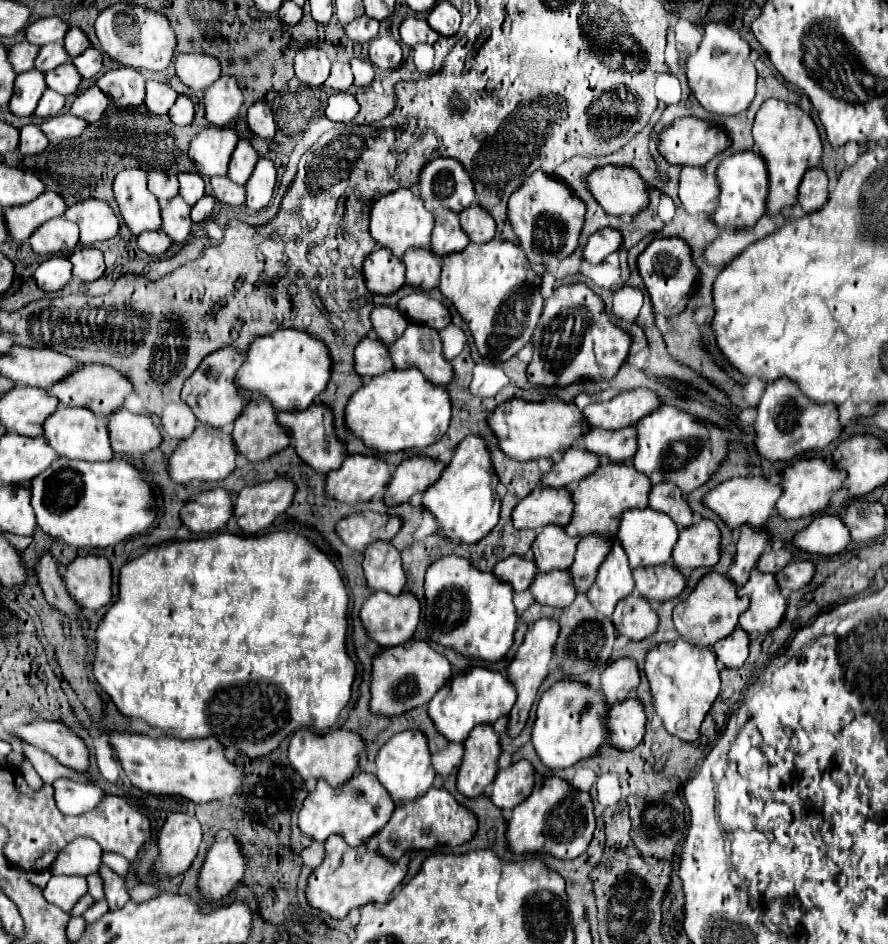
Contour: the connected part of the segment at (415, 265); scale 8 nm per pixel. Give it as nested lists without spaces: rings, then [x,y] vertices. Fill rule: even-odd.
[[[408,249],[402,261],[406,265],[406,285],[418,289],[434,289],[440,283],[440,259],[432,249]]]

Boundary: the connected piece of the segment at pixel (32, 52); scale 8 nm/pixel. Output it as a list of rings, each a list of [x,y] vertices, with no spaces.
[[[28,41],[12,45],[10,47],[10,61],[16,67],[16,73],[24,73],[28,69],[34,69],[34,59],[36,59],[38,51],[40,51],[40,47],[36,47]]]

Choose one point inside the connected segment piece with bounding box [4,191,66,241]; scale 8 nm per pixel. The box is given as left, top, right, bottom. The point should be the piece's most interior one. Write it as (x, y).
(22, 221)

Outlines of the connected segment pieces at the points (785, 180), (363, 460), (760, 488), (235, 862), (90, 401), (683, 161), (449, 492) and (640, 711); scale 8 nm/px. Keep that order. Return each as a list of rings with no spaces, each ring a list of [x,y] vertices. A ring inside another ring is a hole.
[[[766,99],[756,113],[754,121],[754,141],[760,149],[760,155],[768,163],[770,173],[770,193],[766,201],[766,209],[772,213],[780,213],[784,205],[796,205],[798,185],[808,167],[820,165],[822,159],[822,139],[820,131],[812,119],[812,115],[800,109],[796,103]]]
[[[348,455],[340,469],[326,475],[326,491],[344,501],[358,503],[384,495],[390,483],[390,465],[374,455]]]
[[[748,475],[748,477],[728,479],[728,481],[720,483],[718,487],[714,487],[710,493],[706,493],[704,505],[710,507],[712,511],[716,511],[732,529],[738,525],[744,525],[746,521],[750,525],[762,527],[768,521],[768,517],[772,515],[780,495],[782,495],[782,485],[768,481],[764,475],[756,475],[756,477]]]
[[[228,829],[218,831],[212,847],[208,849],[206,861],[202,865],[198,885],[208,899],[226,897],[244,877],[246,855],[242,843]]]
[[[84,365],[72,377],[66,377],[64,381],[52,385],[48,391],[54,397],[58,397],[60,403],[66,405],[66,407],[88,407],[94,413],[112,415],[116,409],[122,407],[124,399],[130,393],[134,393],[134,385],[128,381],[126,375],[122,375],[114,367],[106,367],[106,365]]]
[[[684,117],[676,119],[668,129],[660,133],[660,153],[672,163],[672,165],[694,165],[694,167],[704,167],[712,157],[718,153],[726,151],[730,147],[730,137],[728,133],[712,123],[710,119],[698,119],[698,117]]]
[[[472,435],[466,439],[472,439],[474,445],[464,445],[464,441],[458,443],[450,465],[442,471],[442,477],[422,497],[424,509],[432,511],[440,521],[440,533],[446,533],[446,537],[454,543],[480,541],[496,525],[500,513],[500,497],[492,487],[494,465],[486,439],[482,435]]]
[[[638,697],[614,703],[608,713],[610,745],[618,749],[634,749],[646,733],[646,711]]]

